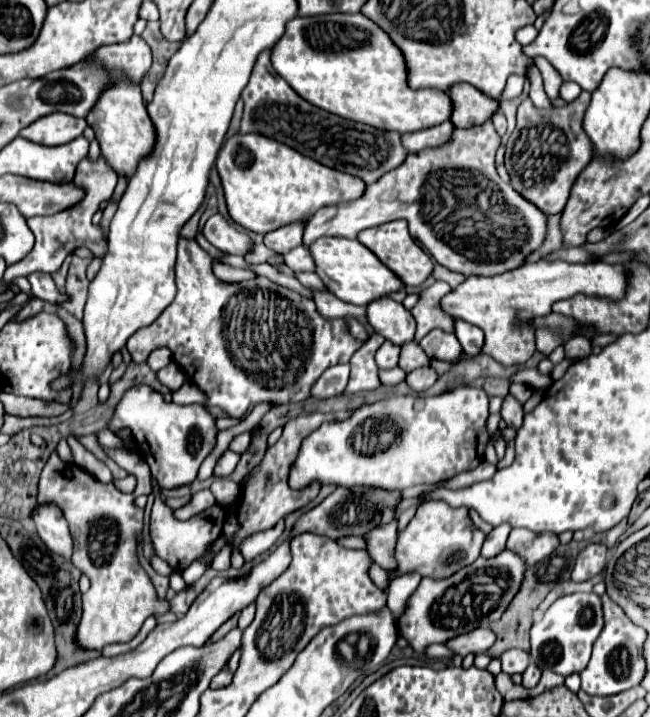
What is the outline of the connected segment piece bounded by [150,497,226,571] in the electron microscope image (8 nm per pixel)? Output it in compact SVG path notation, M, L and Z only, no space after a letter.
M156 497L154 507L152 507L152 519L150 519L150 535L156 547L156 555L162 557L174 571L184 571L194 559L198 559L206 545L210 541L214 541L216 537L222 535L222 525L224 525L224 507L222 505L214 505L194 517L190 517L188 521L178 521L172 515L172 509L160 499Z

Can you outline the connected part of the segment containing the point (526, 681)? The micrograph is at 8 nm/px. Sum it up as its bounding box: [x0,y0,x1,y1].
[522,663,540,687]

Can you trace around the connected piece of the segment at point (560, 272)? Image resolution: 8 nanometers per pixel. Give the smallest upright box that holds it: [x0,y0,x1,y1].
[440,261,626,365]

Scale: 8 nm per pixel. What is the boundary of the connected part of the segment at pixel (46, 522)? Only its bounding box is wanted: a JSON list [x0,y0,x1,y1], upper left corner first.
[34,505,74,561]

